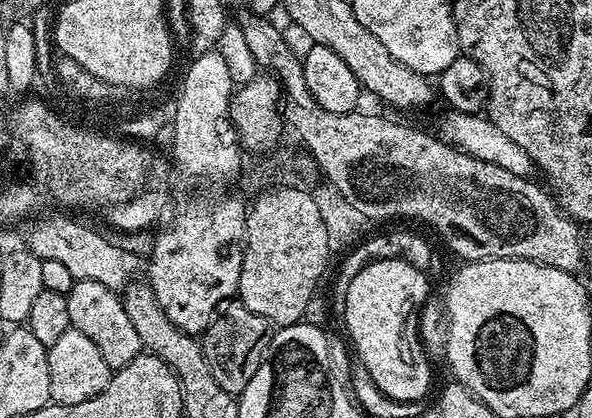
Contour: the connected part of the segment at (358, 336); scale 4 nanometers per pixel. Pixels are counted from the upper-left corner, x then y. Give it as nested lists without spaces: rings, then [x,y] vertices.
[[[401,259],[374,261],[353,275],[353,283],[349,283],[345,299],[341,302],[343,321],[351,336],[349,345],[354,356],[365,365],[373,383],[391,400],[422,401],[431,389],[431,365],[419,338],[419,308],[427,301],[427,276],[424,270]]]

